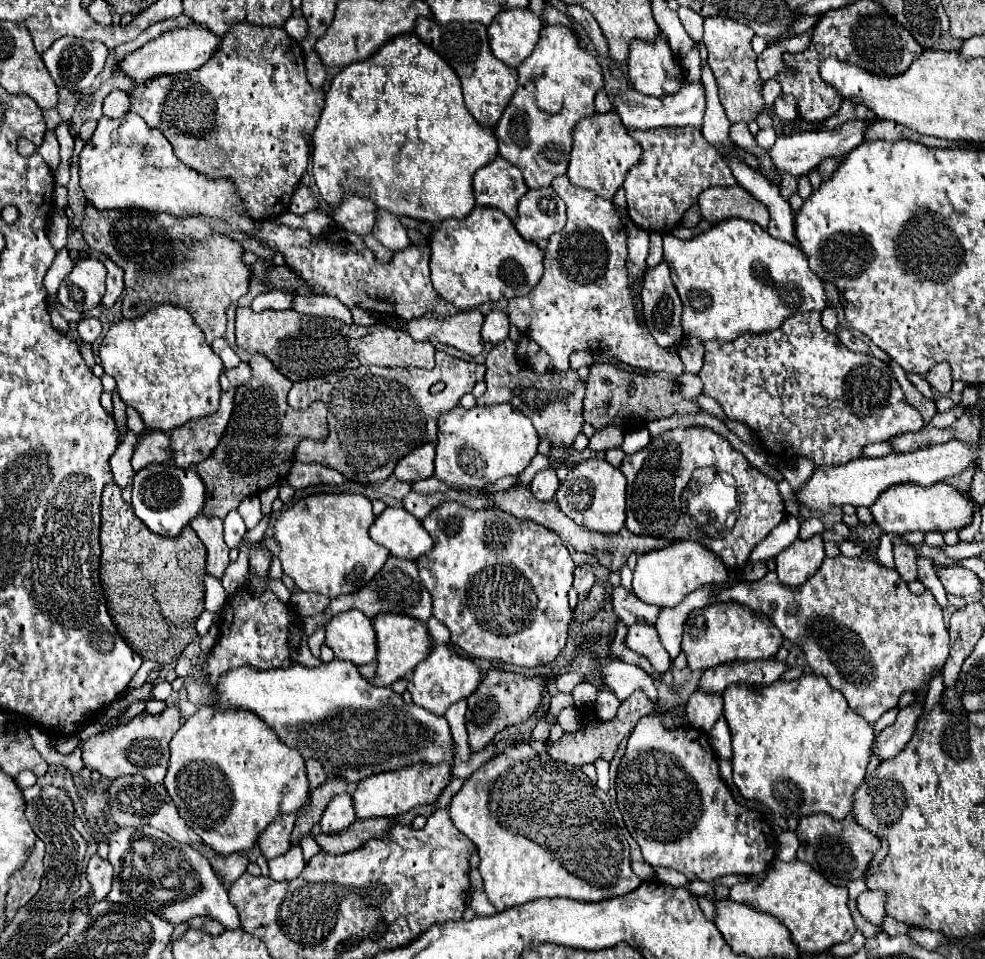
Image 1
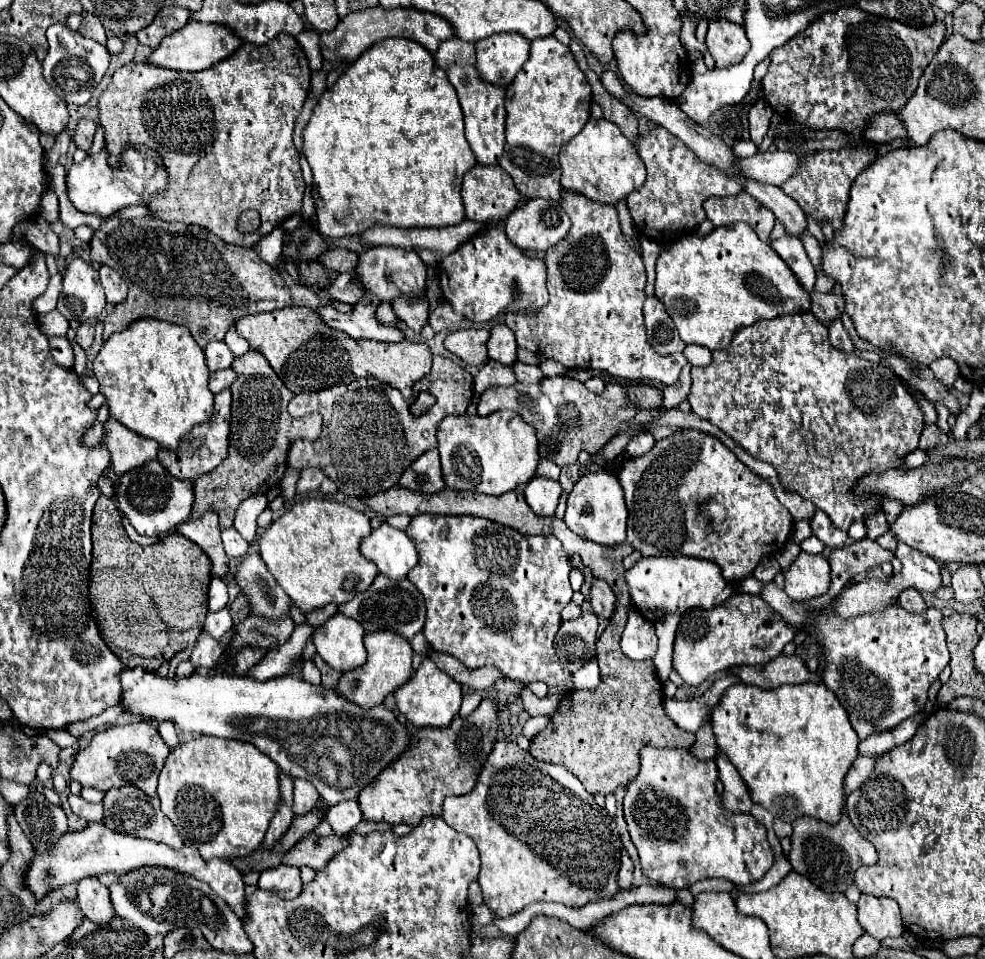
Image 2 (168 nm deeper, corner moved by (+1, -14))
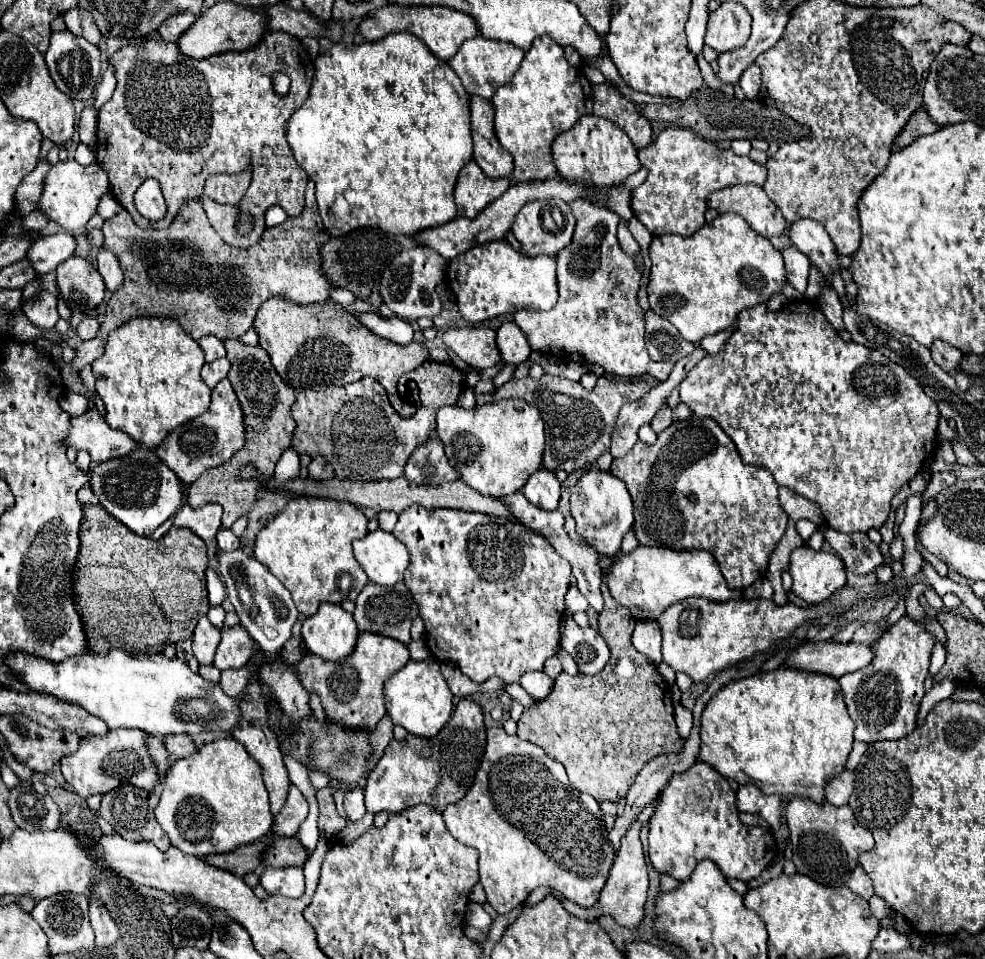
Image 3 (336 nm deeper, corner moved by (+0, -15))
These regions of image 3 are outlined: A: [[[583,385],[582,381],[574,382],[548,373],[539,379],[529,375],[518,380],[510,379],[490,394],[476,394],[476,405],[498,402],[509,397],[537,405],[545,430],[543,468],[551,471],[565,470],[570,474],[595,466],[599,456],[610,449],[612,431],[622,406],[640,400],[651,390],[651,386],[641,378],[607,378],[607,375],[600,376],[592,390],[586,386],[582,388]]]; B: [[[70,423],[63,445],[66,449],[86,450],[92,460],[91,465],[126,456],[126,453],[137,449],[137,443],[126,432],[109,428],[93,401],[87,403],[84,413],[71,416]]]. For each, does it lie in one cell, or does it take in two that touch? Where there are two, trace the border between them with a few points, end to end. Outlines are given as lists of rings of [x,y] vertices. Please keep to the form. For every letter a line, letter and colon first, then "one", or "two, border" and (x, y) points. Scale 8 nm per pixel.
A: one
B: one

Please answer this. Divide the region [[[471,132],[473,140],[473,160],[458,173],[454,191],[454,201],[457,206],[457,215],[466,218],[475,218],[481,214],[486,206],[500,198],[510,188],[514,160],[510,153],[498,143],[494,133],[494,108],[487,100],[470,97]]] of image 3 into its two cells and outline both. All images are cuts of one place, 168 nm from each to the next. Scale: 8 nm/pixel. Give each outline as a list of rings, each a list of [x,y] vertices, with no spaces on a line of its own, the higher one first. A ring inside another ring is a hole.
[[[470,97],[473,159],[490,178],[512,179],[514,160],[494,133],[494,108],[487,100]]]
[[[474,159],[469,160],[468,164],[458,173],[453,194],[457,215],[475,218],[483,212],[486,206],[505,194],[511,183],[512,179],[495,179],[486,176]]]

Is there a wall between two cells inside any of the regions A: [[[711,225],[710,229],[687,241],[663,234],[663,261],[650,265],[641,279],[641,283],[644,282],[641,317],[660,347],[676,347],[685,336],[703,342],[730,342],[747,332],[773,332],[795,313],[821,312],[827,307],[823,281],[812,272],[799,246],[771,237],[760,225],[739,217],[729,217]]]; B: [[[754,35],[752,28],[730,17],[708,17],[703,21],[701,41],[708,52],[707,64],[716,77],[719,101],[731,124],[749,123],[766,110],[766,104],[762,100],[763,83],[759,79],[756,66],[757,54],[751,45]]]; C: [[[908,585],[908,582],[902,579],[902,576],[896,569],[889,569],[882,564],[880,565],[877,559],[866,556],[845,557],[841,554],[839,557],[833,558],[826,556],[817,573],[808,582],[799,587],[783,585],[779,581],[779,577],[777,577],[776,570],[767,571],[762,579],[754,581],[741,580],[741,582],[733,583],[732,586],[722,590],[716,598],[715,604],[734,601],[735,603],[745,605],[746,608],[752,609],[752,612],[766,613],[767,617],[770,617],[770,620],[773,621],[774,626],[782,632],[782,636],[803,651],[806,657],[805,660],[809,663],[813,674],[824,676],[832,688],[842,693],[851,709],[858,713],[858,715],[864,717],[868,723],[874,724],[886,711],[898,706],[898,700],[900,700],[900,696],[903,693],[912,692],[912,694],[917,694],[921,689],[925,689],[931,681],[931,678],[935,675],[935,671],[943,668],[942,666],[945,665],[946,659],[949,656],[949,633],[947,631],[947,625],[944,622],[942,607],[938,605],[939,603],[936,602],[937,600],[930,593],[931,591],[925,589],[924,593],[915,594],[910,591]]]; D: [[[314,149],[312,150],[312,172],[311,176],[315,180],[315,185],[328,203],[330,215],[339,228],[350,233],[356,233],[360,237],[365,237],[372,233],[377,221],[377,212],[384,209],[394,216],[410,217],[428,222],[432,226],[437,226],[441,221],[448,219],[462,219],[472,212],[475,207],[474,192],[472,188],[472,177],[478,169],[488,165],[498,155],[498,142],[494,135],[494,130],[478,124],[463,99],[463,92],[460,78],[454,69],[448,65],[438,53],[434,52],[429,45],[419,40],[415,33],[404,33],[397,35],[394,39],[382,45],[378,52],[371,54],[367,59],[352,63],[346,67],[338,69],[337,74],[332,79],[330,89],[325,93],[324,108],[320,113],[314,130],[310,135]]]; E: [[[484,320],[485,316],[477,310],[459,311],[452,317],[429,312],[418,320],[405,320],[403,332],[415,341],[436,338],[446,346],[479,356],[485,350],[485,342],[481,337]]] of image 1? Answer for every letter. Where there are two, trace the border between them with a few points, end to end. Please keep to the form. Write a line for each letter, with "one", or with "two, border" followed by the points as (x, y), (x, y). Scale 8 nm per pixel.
A: two, border (664, 260), (681, 303), (680, 324), (685, 335)
B: one
C: one
D: two, border (330, 209), (339, 204), (347, 194), (366, 196), (379, 209)
E: one

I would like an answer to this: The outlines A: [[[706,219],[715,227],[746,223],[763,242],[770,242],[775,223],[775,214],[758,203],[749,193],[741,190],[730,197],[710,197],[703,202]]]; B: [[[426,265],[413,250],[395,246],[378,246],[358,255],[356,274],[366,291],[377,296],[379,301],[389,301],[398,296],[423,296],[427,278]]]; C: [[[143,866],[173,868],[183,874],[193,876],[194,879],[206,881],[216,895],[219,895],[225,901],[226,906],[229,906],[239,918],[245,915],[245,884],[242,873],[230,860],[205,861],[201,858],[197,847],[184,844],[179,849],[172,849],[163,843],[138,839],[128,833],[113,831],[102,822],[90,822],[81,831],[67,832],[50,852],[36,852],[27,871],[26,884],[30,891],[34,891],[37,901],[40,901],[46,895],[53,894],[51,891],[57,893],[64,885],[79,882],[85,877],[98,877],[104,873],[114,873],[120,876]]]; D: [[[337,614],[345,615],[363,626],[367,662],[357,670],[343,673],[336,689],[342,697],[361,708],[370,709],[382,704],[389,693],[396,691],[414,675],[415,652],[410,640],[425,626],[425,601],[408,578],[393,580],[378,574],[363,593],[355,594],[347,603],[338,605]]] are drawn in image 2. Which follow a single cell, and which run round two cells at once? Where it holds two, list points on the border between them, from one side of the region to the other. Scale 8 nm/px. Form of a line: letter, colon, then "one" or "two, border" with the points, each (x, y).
A: one
B: one
C: one
D: two, border (366, 633), (387, 630), (397, 632), (409, 640)

